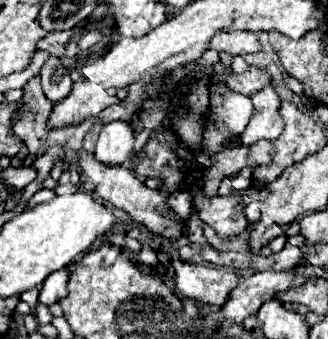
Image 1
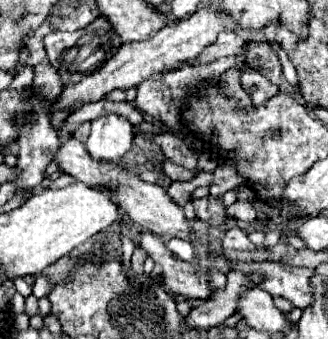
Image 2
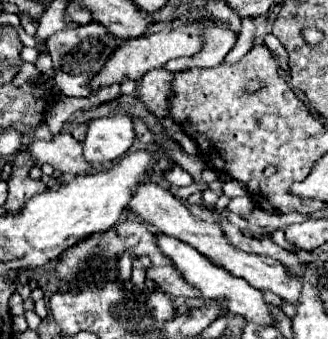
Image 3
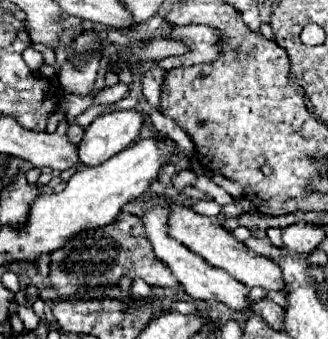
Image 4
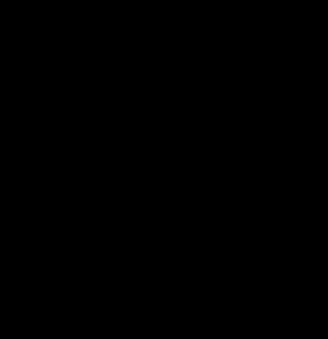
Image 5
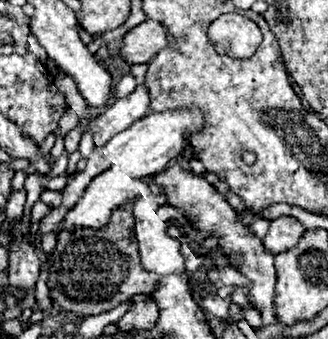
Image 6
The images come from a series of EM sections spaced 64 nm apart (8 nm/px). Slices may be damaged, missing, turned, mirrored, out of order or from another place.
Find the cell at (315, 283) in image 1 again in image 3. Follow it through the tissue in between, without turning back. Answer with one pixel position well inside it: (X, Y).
(155, 206)

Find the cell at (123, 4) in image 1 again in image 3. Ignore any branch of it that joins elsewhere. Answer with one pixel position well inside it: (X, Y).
(107, 5)

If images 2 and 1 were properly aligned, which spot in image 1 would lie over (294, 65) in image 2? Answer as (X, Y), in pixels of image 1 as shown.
(287, 60)

